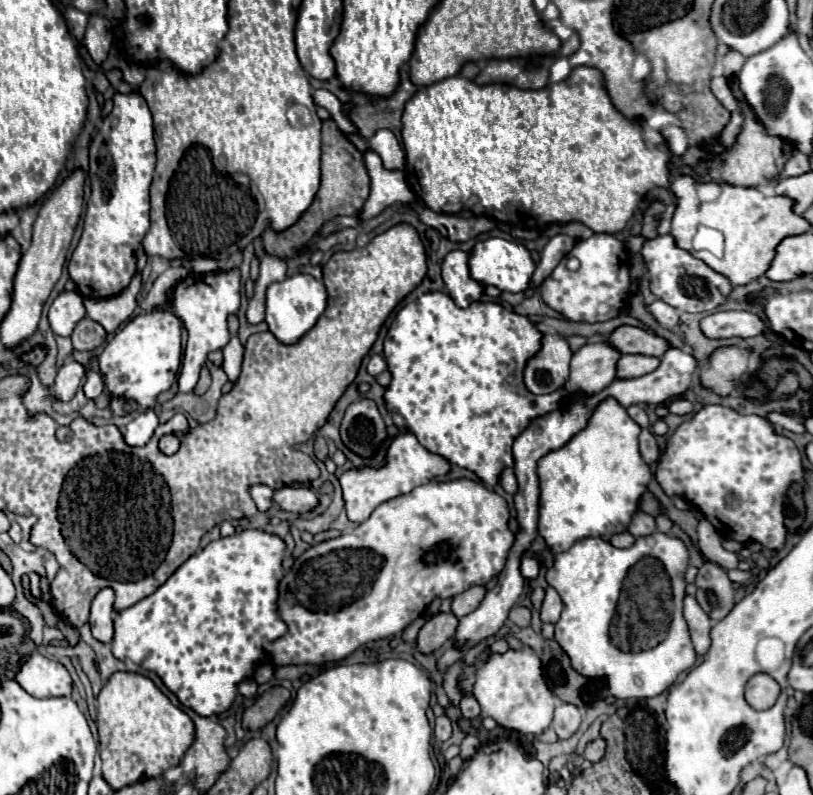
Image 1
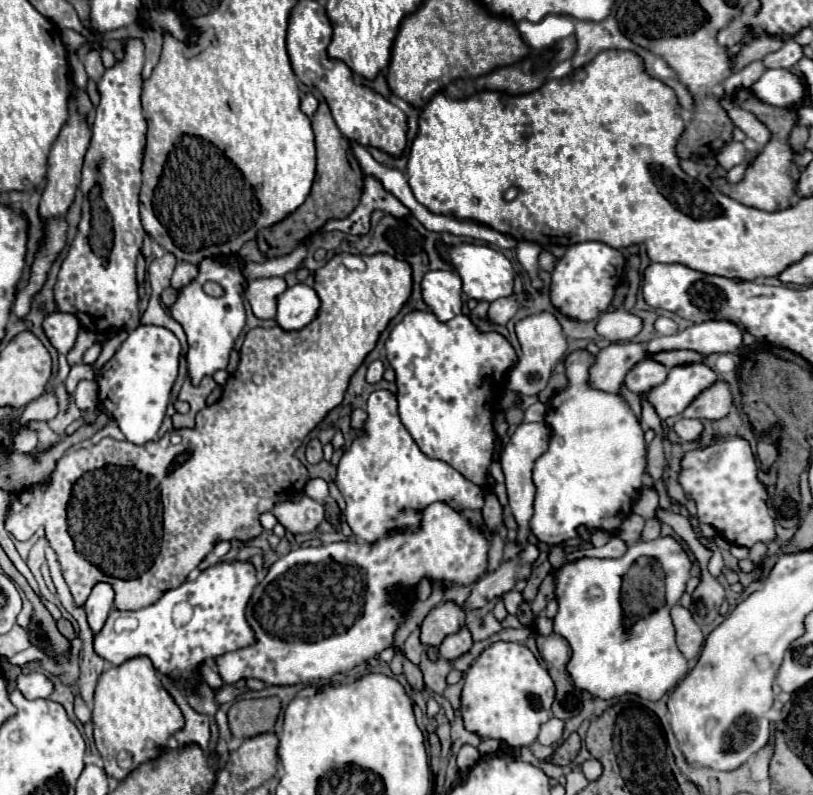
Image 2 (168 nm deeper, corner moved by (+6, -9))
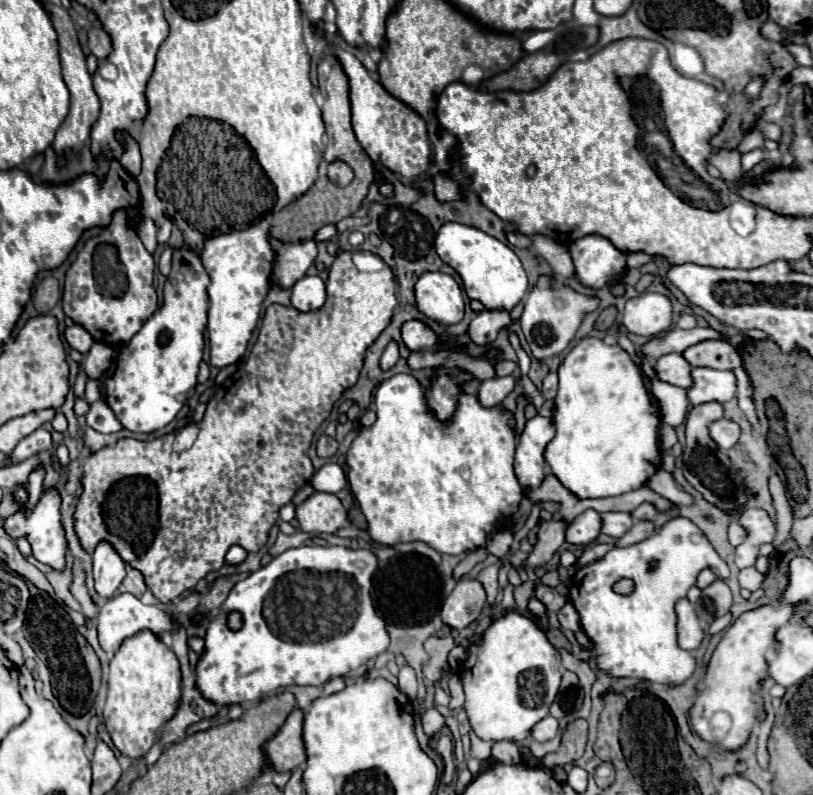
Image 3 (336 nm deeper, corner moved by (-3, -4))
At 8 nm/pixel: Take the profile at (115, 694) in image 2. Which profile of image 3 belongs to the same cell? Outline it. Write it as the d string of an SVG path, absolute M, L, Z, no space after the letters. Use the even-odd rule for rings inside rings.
M141 631L137 633L137 637L125 639L121 649L111 659L107 685L109 687L107 687L107 703L103 709L103 721L115 747L125 757L131 757L131 759L145 757L149 749L159 741L161 727L169 719L173 719L181 701L181 673L179 673L177 657L157 639L157 635L153 635L151 631Z

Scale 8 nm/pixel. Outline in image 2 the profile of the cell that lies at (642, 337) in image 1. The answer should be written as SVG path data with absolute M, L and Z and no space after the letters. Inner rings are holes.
M672 350L672 352L660 352L652 356L656 362L664 364L666 368L674 368L674 366L684 366L684 364L696 364L696 362L704 362L704 356L700 352L692 352L692 350Z

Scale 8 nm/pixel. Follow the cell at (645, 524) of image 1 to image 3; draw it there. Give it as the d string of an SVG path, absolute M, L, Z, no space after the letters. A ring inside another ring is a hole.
M641 503L641 505L631 513L631 517L633 517L633 519L639 519L639 521L653 521L655 515L657 515L657 511L655 511L655 507L649 505L649 503Z

